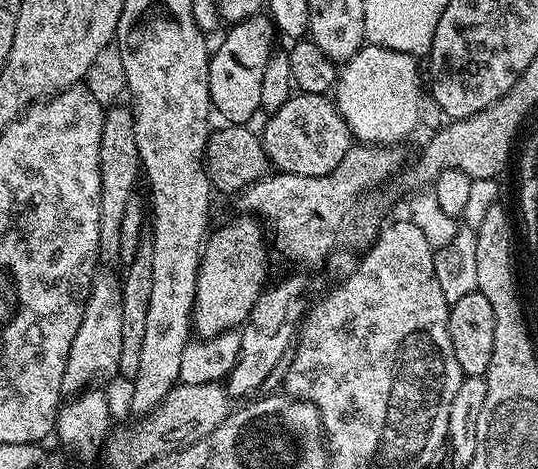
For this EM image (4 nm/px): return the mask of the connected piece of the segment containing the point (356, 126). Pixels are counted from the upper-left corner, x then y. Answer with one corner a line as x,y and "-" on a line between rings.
368,43
362,45
361,50
356,53
351,60
344,62
340,66
337,75
337,84
335,86
335,104
338,111
343,115
343,119
349,125
349,132
353,134
354,138
358,142
364,143
366,145
391,145
396,146
397,141
401,141
404,137
409,137
413,133
413,128
419,125
421,121
421,103
423,100
423,92
421,93
421,77
423,81
423,73
417,70
417,65
419,65
418,58
414,57
412,53
404,53
403,51
395,51
394,49
388,49
382,45
370,45

